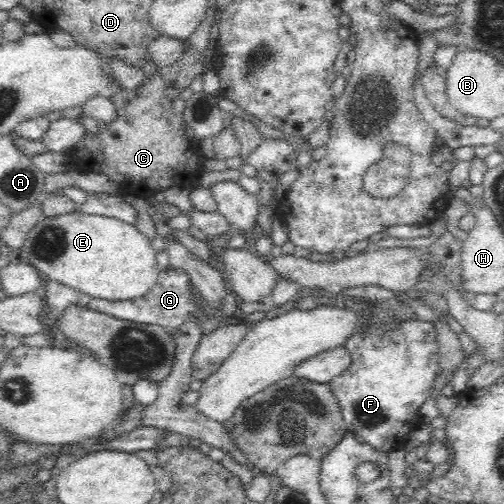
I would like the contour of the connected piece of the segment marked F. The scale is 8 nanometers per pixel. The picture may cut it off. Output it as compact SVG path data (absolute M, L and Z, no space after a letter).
M410 320L396 330L366 330L364 334L354 334L343 347L351 354L352 362L348 370L333 378L328 385L340 405L347 428L360 442L368 443L380 453L402 449L410 432L423 422L420 408L433 390L439 362L435 327L429 321Z

